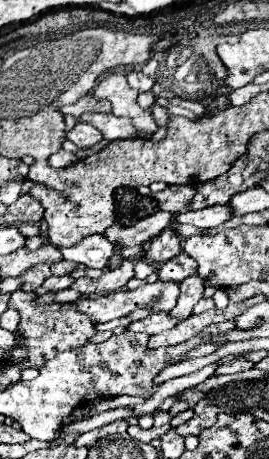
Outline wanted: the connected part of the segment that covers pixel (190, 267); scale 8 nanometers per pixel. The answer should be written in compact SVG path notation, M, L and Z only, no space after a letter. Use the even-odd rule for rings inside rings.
M180 252L176 258L168 260L162 264L162 268L158 270L160 280L172 280L172 282L182 282L184 278L196 274L196 260L190 258L186 252Z

